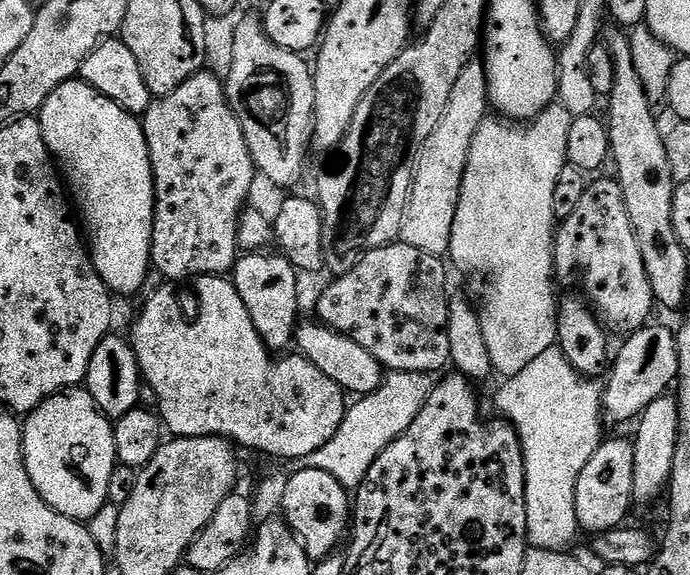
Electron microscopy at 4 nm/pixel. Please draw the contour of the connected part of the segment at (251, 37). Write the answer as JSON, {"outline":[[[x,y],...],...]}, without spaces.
{"outline":[[[259,15],[242,17],[232,32],[232,65],[228,68],[224,86],[228,105],[242,126],[242,134],[246,134],[246,146],[250,146],[257,173],[280,188],[288,188],[303,178],[304,163],[308,160],[308,148],[312,144],[314,78],[309,61],[307,64],[304,60],[307,59],[301,53],[282,50],[282,46],[270,42]]]}

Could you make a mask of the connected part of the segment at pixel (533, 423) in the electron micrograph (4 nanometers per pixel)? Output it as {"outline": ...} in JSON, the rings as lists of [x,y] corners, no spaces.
{"outline":[[[558,346],[538,354],[534,361],[521,371],[509,377],[496,394],[494,404],[501,417],[516,428],[522,442],[524,481],[526,482],[526,518],[529,547],[567,551],[580,532],[577,522],[577,484],[587,462],[603,443],[603,385],[592,378],[581,377],[573,370]]]}

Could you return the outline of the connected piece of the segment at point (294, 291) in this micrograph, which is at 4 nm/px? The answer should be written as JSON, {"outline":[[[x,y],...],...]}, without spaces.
{"outline":[[[279,254],[268,255],[241,255],[230,273],[230,279],[238,290],[238,298],[242,298],[246,310],[250,310],[250,322],[254,322],[254,330],[258,330],[269,353],[280,354],[291,349],[296,338],[296,326],[301,319],[301,277],[287,258]]]}

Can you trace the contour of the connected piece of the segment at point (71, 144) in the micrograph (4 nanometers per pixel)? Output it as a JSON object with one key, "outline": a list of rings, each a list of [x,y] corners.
{"outline":[[[79,78],[60,84],[58,90],[54,90],[54,94],[50,94],[50,98],[46,98],[40,107],[38,119],[42,138],[66,181],[67,191],[82,221],[86,247],[102,282],[117,297],[132,296],[136,291],[139,293],[152,268],[152,231],[156,205],[156,187],[143,123],[122,110],[118,102],[110,102],[106,94],[98,94],[94,86]]]}

